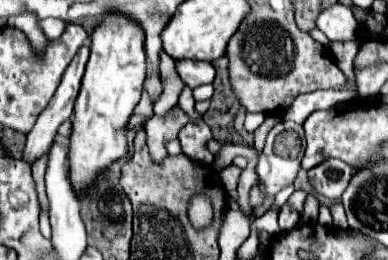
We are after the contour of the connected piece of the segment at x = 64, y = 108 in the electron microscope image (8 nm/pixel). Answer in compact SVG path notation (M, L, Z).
M82 45L78 49L78 55L74 55L72 63L68 65L68 69L62 75L62 83L56 89L54 99L50 99L48 107L40 113L36 125L28 133L28 141L26 141L26 149L24 149L24 159L28 163L42 157L50 149L50 143L54 141L58 127L72 115L74 101L80 91L84 67L88 63L88 53L90 53L88 45Z

